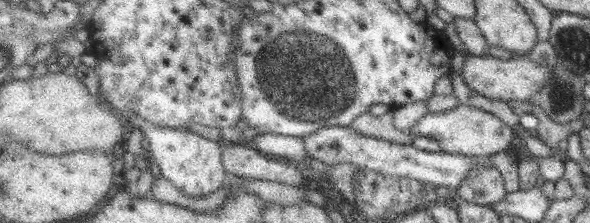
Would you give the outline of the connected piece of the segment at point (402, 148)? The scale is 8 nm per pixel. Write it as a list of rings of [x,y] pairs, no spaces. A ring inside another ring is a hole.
[[[331,125],[307,134],[304,140],[308,156],[320,160],[327,165],[349,162],[358,168],[368,168],[393,178],[410,178],[419,180],[432,187],[446,186],[455,189],[473,167],[492,167],[488,157],[466,157],[461,154],[449,154],[443,150],[428,152],[420,150],[413,143],[405,144],[377,138],[373,135],[361,134],[351,125]]]

